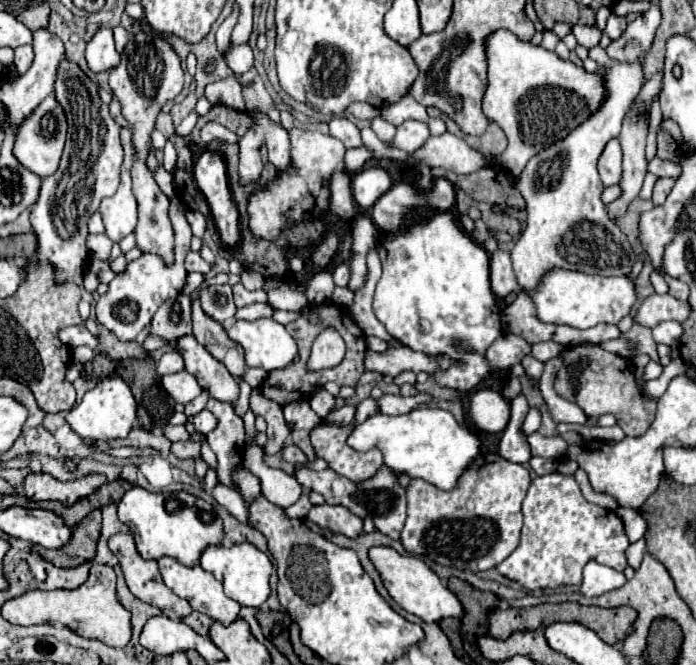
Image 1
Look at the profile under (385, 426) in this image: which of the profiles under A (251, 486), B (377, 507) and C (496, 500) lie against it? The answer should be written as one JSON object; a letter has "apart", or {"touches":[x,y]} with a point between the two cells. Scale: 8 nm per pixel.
{"A":"apart","B":{"touches":[390,468]},"C":{"touches":[455,483]}}

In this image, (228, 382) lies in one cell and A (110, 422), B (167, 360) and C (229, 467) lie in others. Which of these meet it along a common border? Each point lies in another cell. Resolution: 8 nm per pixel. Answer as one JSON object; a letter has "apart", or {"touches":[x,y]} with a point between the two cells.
{"A":"apart","B":{"touches":[183,359]},"C":{"touches":[221,401]}}

